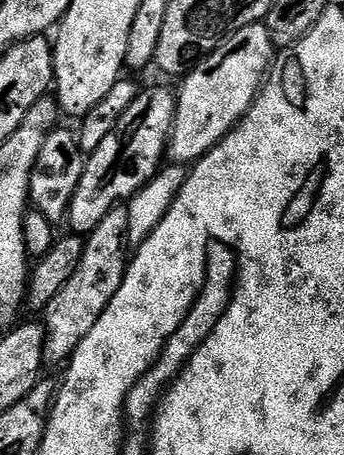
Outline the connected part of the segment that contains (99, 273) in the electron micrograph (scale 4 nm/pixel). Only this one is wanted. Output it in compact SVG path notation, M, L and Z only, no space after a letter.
M124 204L114 205L107 215L99 222L84 238L83 259L79 259L79 267L75 267L75 275L67 279L63 291L47 303L43 314L45 326L45 342L43 343L43 355L46 362L61 361L68 362L79 343L87 339L91 327L99 323L99 315L107 311L107 303L119 291L119 287L125 278L125 267L127 264L127 223L129 222L129 210Z

